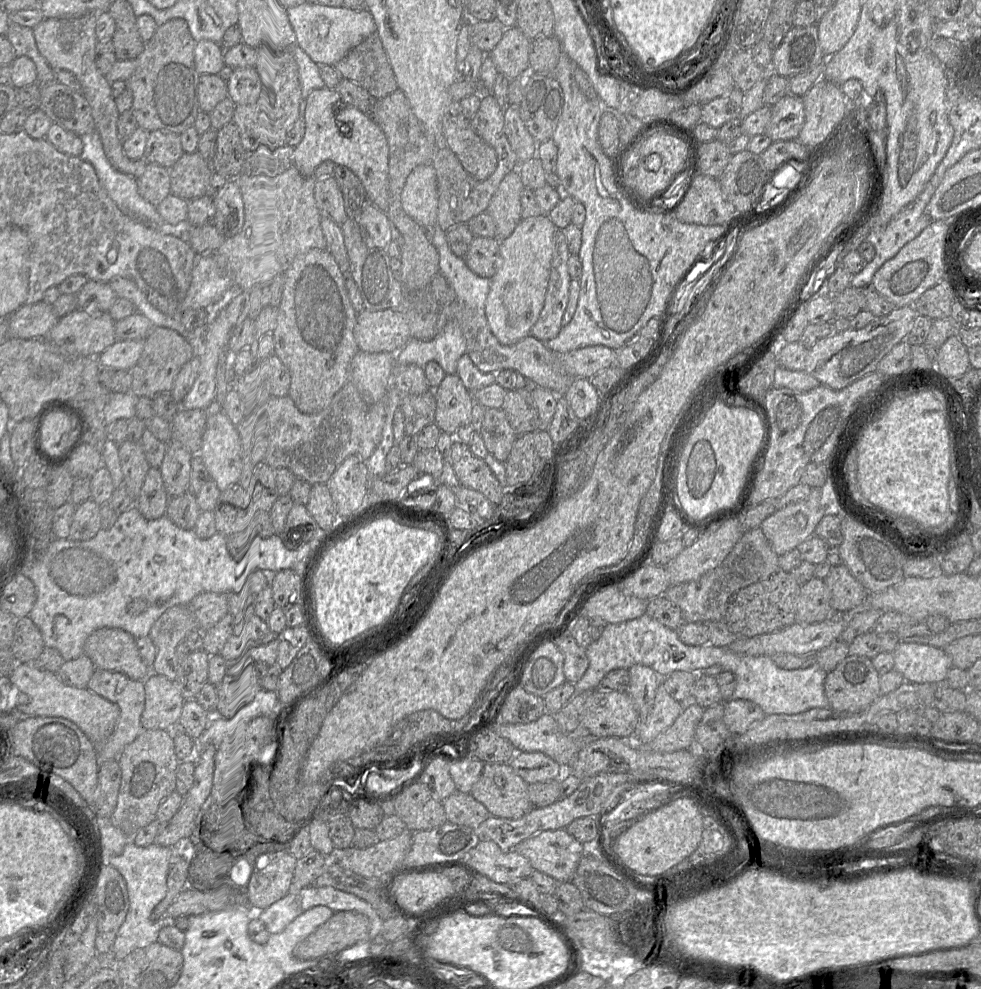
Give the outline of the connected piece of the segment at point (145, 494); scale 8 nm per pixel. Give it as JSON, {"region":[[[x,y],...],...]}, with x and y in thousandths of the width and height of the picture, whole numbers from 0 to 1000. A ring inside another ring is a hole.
{"region":[[[153,472],[141,499],[141,515],[149,525],[161,525],[168,521],[172,509],[162,473]]]}

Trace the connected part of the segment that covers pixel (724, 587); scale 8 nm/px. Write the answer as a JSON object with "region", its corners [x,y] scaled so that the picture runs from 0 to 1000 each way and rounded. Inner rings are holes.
{"region":[[[771,533],[757,539],[730,574],[710,586],[684,592],[677,602],[694,616],[699,629],[737,628],[742,611],[752,598],[794,576],[793,563],[777,535]]]}

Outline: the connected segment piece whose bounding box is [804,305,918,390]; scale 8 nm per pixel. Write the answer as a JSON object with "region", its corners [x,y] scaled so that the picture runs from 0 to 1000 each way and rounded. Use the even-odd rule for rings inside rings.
{"region":[[[931,308],[912,310],[903,320],[891,322],[878,333],[864,333],[833,344],[824,354],[821,373],[837,389],[849,394],[859,393],[894,374],[895,367],[915,347],[924,344],[936,316]]]}

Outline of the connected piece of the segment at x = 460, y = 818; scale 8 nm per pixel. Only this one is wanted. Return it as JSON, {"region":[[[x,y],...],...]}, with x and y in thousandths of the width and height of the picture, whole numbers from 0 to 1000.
{"region":[[[468,800],[452,810],[456,830],[486,838],[501,824],[495,816],[487,811],[480,802]]]}

